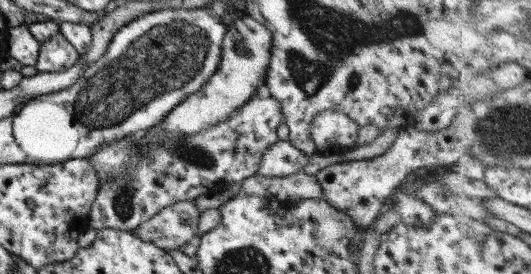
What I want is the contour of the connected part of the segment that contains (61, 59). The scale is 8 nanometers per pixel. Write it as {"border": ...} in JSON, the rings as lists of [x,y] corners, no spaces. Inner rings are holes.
{"border":[[[57,32],[40,44],[34,67],[39,72],[59,72],[69,68],[79,55]]]}

